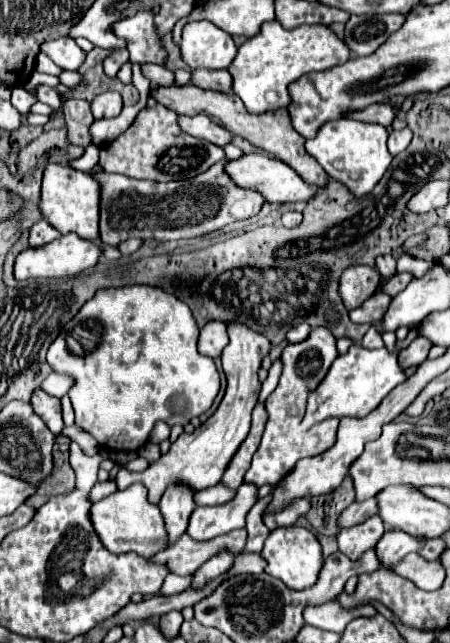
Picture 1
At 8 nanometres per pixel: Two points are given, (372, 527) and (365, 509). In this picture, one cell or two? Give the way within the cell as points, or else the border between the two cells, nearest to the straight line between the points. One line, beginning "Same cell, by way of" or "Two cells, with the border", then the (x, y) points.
Two cells, with the border (340, 529), (347, 529), (351, 526), (359, 525), (361, 524), (361, 522), (364, 522), (367, 518), (370, 518), (372, 515), (378, 515)

